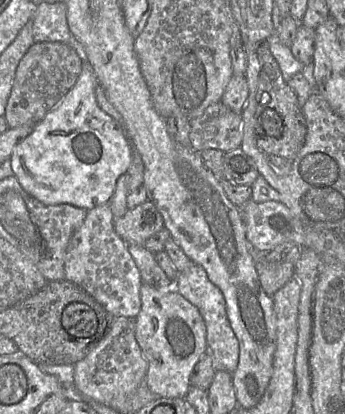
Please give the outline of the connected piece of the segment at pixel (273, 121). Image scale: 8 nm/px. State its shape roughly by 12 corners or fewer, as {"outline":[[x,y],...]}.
{"outline":[[266,41],[259,44],[255,134],[294,159],[307,127]]}

